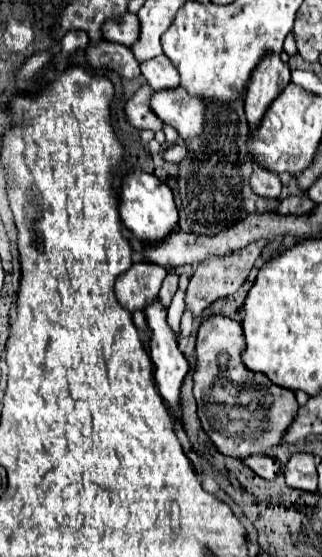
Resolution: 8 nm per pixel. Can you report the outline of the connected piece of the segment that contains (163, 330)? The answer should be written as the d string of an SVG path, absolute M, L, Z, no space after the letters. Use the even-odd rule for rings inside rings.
M154 299L150 305L144 307L144 315L146 315L146 321L148 321L148 327L152 331L150 335L150 359L154 363L154 369L156 369L156 381L158 381L158 387L160 387L160 393L162 397L166 399L168 403L168 409L180 419L180 385L188 373L188 361L186 357L178 351L178 345L176 345L176 335L174 331L170 329L168 321L166 321L166 309L164 305L160 303L160 299Z

